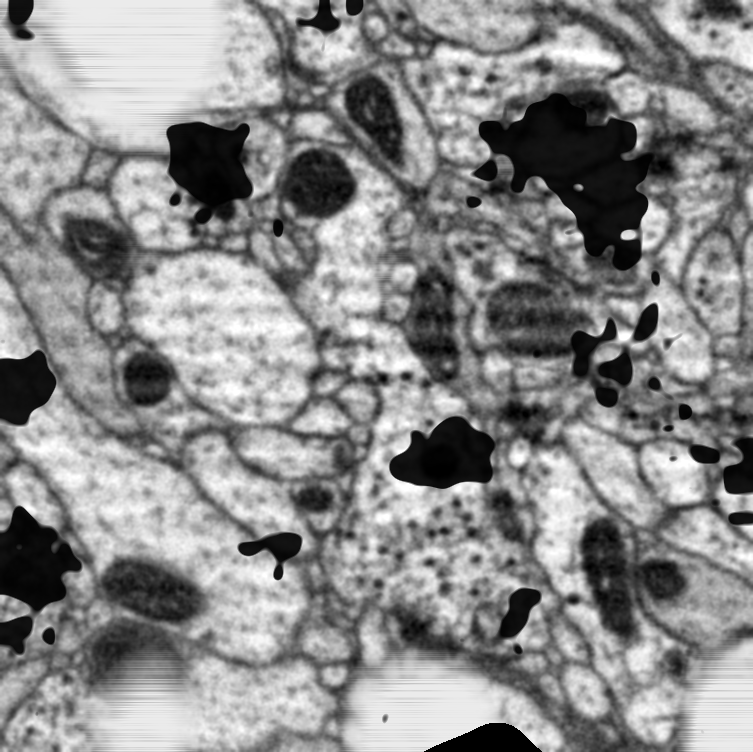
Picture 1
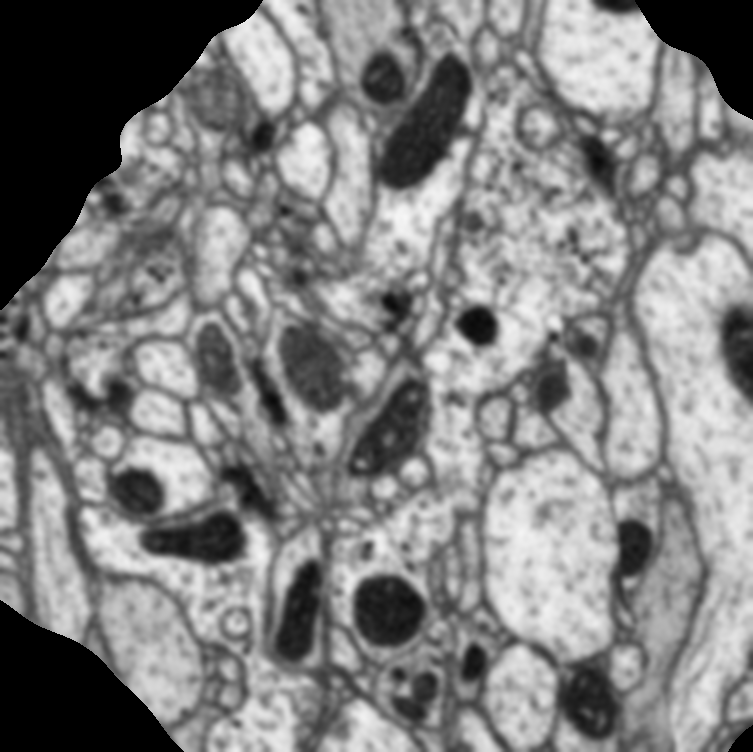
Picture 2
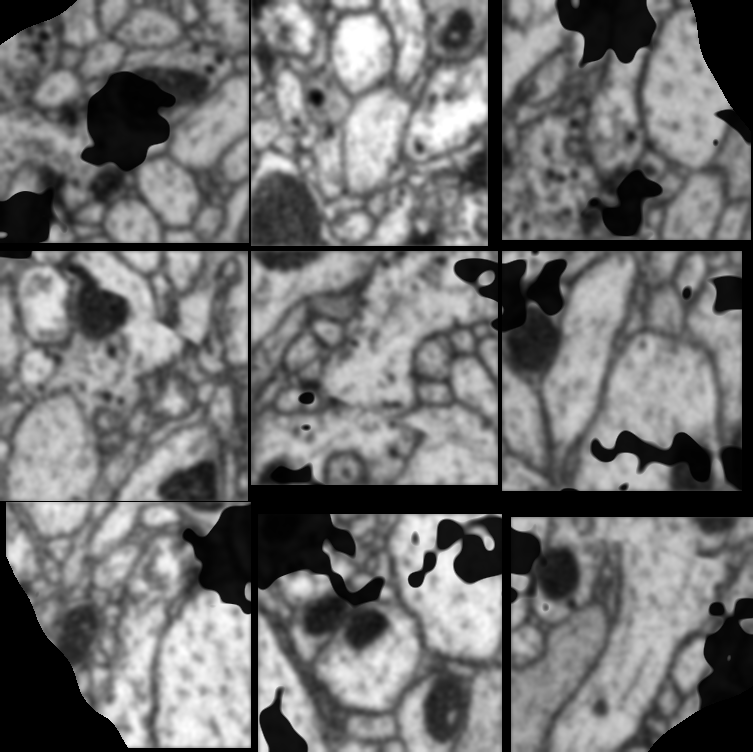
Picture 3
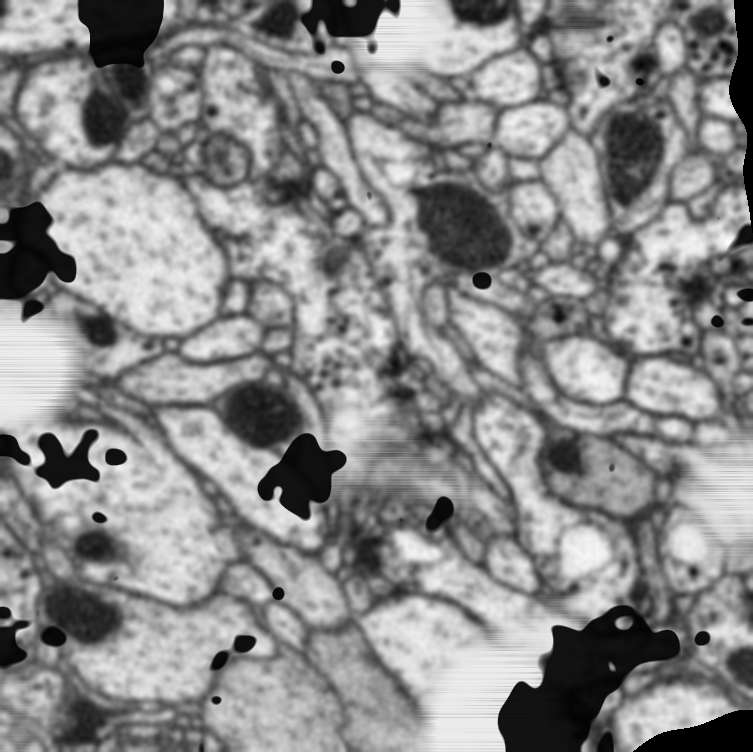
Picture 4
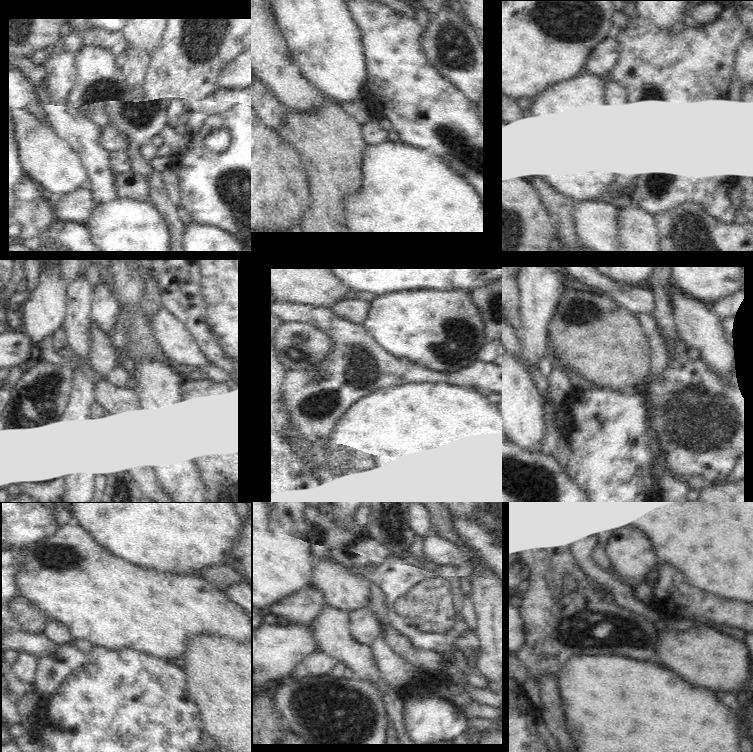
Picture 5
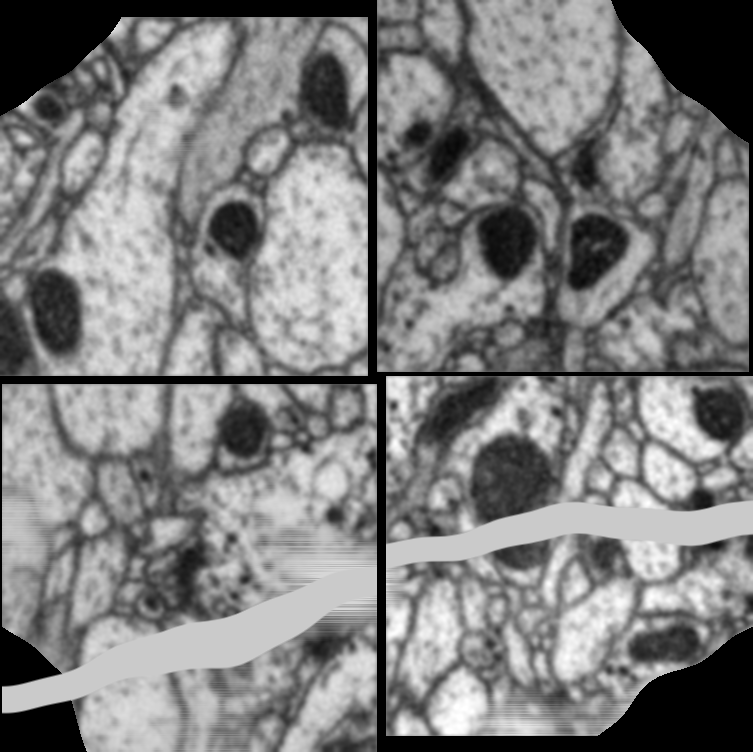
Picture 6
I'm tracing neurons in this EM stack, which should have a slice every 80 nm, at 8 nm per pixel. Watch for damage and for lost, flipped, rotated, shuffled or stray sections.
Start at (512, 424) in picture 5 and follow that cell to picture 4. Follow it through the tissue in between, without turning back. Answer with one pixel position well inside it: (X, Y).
(506, 562)

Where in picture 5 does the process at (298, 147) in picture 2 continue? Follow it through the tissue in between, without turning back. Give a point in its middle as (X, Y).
(131, 231)

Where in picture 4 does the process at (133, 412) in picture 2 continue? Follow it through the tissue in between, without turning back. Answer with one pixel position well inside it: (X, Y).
(515, 80)

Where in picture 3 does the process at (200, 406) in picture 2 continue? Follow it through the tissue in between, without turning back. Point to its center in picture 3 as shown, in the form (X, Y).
(181, 262)

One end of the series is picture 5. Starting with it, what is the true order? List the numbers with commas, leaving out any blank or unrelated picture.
5, 4, 3, 6, 1, 2

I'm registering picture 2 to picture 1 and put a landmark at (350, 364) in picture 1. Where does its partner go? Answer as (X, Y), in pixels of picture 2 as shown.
(479, 458)

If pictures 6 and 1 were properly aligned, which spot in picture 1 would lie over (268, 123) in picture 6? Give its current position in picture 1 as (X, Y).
(84, 303)

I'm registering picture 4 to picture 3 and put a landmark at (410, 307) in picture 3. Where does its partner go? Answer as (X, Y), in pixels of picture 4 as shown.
(331, 308)

